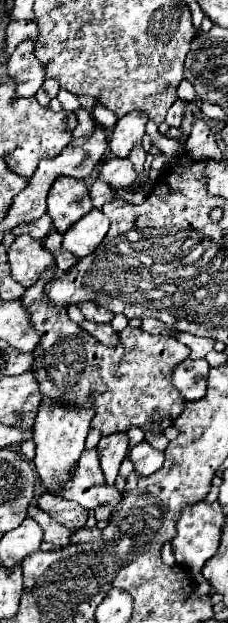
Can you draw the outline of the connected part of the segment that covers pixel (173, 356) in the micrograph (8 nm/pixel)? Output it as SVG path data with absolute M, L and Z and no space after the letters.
M57 270L43 274L21 298L31 314L31 324L41 332L41 342L33 352L33 372L37 374L43 396L67 406L83 406L87 400L93 400L93 426L101 428L103 434L127 432L129 426L151 434L163 432L173 424L173 416L183 412L187 402L175 392L175 386L171 386L171 370L175 370L183 358L189 358L191 350L171 336L153 336L131 326L123 330L117 346L103 346L67 316L65 306L55 306L45 296L45 284L57 276Z

